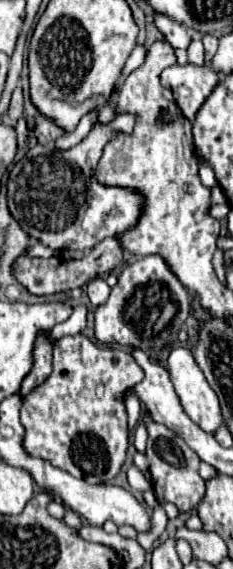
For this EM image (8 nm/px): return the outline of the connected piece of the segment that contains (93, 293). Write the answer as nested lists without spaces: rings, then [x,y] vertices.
[[[96,278],[96,280],[92,280],[92,282],[88,282],[88,298],[90,298],[90,302],[92,302],[92,306],[94,308],[98,308],[98,306],[102,306],[106,300],[108,300],[108,296],[110,296],[110,286],[102,280],[102,278]]]

